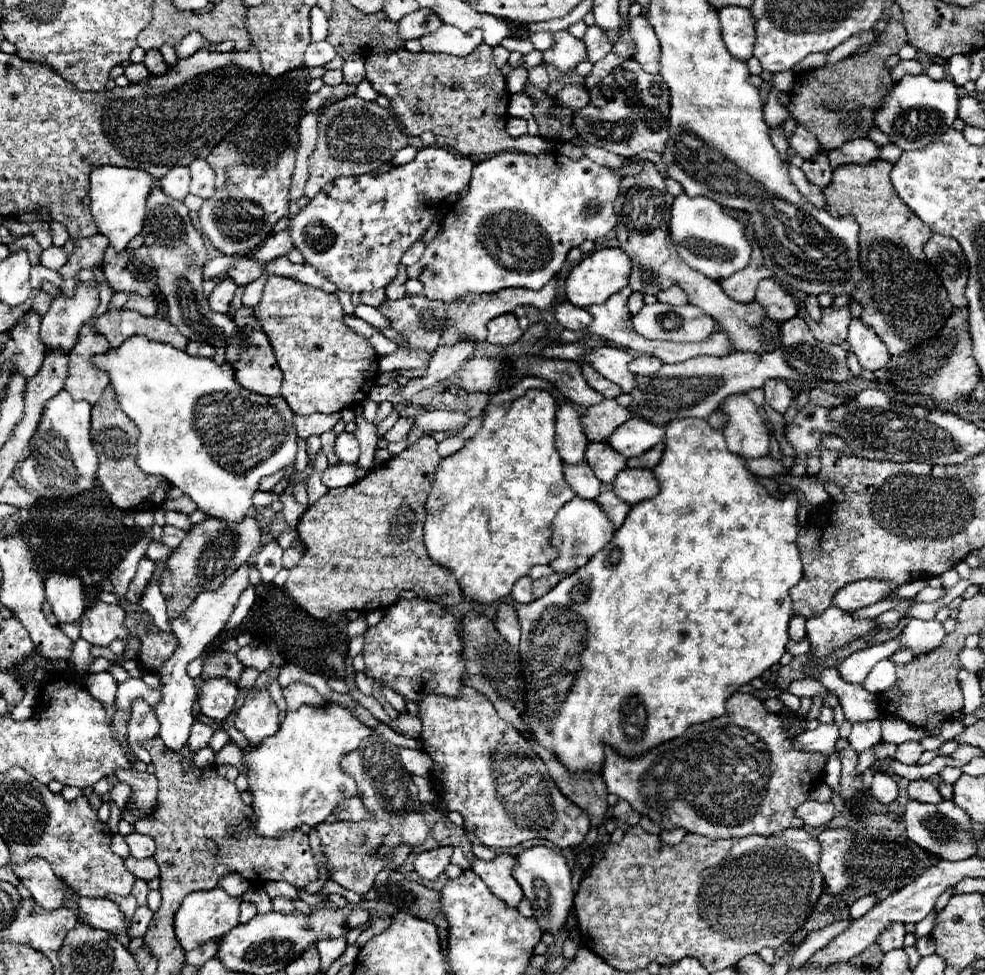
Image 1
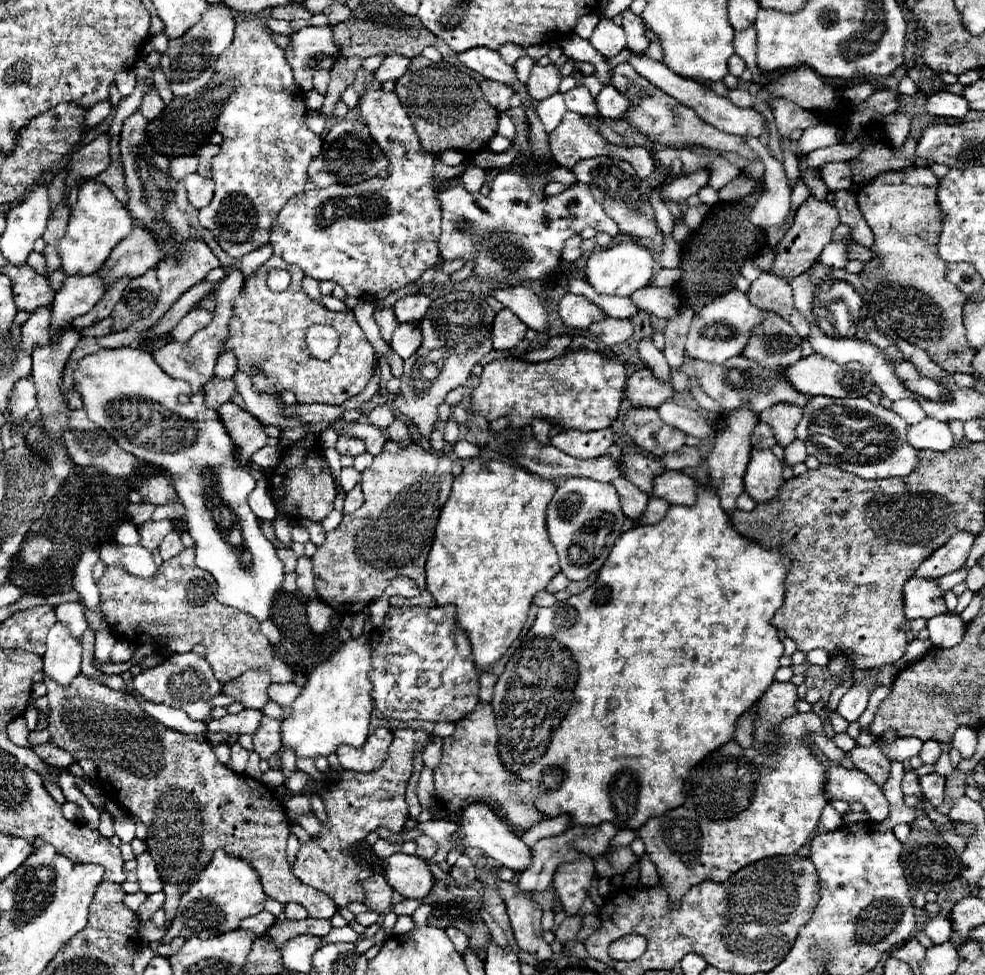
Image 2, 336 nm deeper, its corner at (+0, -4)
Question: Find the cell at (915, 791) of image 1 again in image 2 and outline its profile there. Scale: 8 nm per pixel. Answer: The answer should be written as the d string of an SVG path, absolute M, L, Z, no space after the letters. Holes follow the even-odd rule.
M925 774L919 778L923 788L923 798L931 802L933 806L939 806L943 802L943 790L945 790L945 778L939 774Z

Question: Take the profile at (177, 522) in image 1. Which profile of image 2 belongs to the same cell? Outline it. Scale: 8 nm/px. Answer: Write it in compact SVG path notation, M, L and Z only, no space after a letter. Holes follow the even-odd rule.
M149 520L149 522L145 522L141 528L139 528L139 536L141 536L141 540L139 540L139 544L143 546L143 548L147 548L147 550L157 550L159 548L159 544L161 544L161 540L165 538L165 534L167 532L171 532L173 530L173 522L171 520Z

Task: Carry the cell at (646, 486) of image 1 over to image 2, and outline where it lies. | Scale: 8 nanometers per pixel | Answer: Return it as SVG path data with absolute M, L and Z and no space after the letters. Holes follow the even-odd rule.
M663 472L655 478L653 496L659 496L669 504L693 506L697 500L697 486L697 480L683 472Z

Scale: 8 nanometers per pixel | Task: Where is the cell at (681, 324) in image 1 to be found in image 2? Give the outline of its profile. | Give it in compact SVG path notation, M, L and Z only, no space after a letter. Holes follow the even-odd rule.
M733 288L731 292L723 294L721 298L713 300L711 304L703 306L691 324L691 330L687 334L687 342L685 342L685 350L691 358L703 360L703 362L715 362L715 364L723 364L725 360L739 356L743 352L743 348L749 342L749 336L753 334L753 330L767 318L765 310L759 310L757 306L753 306L747 298L747 294L739 292L737 288Z

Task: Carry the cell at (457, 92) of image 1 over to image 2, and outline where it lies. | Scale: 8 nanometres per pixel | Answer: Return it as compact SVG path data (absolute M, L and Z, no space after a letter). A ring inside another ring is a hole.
M425 56L411 58L411 66L397 80L395 92L413 120L423 148L431 154L455 148L471 156L487 148L489 138L497 132L499 112L487 104L479 84L449 62L441 60L435 64Z

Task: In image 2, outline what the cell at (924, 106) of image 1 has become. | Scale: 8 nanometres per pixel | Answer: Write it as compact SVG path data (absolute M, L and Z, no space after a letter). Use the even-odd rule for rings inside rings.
M939 90L925 100L925 110L935 116L949 116L961 120L969 112L969 102L963 96Z

